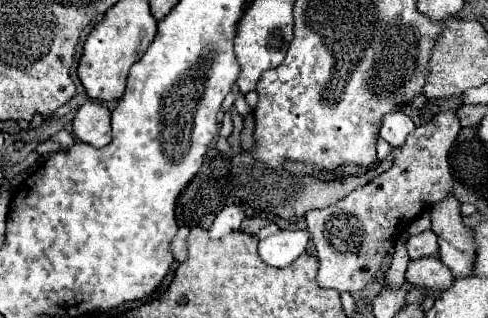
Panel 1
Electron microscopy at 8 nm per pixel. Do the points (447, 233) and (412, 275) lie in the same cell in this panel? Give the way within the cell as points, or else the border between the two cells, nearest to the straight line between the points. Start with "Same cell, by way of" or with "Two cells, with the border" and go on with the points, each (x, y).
Two cells, with the border (437, 256), (440, 257), (441, 262), (443, 262), (443, 264), (445, 264), (445, 266), (449, 268), (449, 270), (452, 272), (454, 279)

